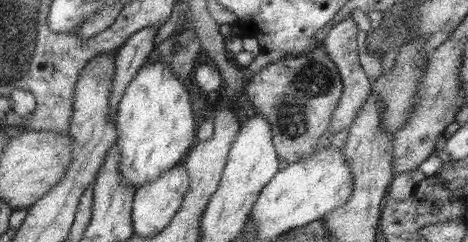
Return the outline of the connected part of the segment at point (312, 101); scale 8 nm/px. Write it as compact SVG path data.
M315 46L299 55L285 56L272 62L263 70L257 70L246 83L244 99L251 102L254 116L261 116L269 124L271 143L277 159L288 164L298 162L302 157L311 153L318 138L327 131L332 111L337 107L342 94L342 81L337 67L320 46Z

